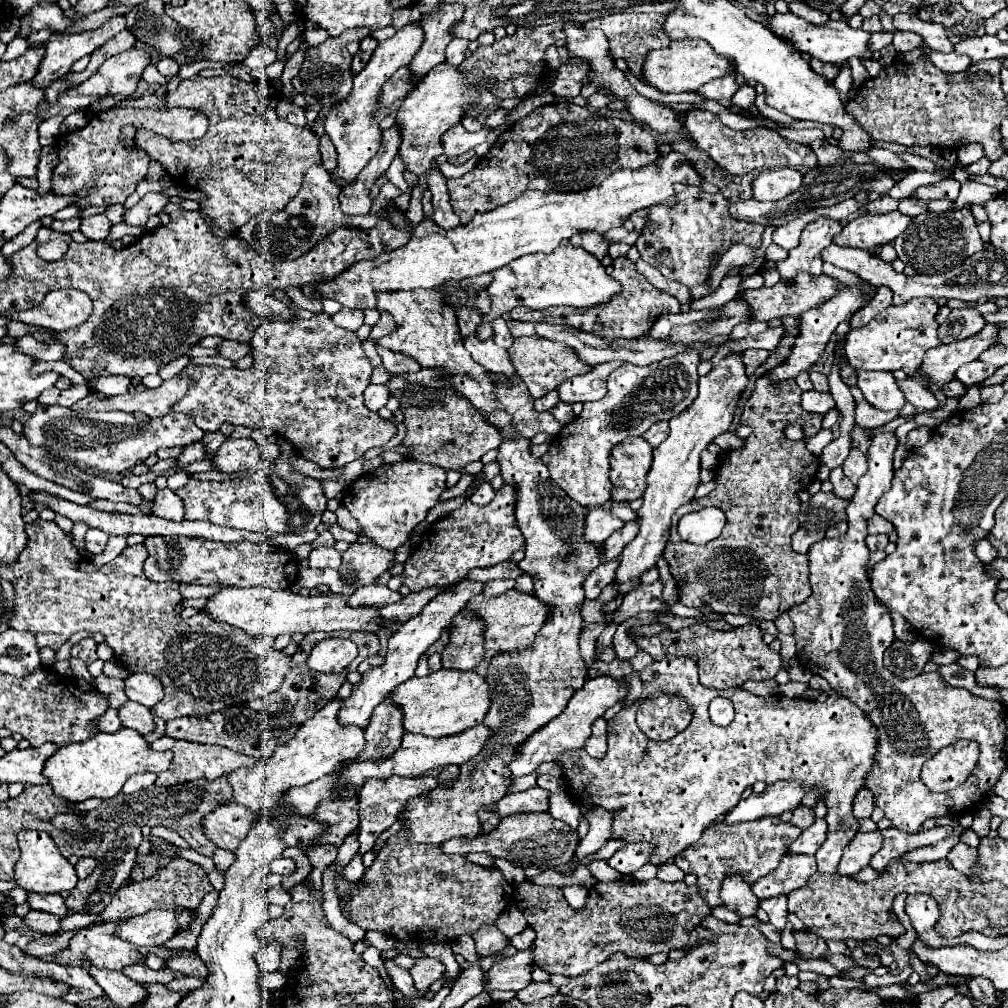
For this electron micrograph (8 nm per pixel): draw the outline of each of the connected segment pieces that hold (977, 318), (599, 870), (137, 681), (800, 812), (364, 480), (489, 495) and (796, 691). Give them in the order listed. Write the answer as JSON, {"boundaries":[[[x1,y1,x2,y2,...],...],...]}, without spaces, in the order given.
{"boundaries":[[[959,308,951,310,947,320,939,328,939,340,943,344,951,344,955,340,963,340,975,336,985,326,985,320,975,308]],[[605,860,591,862,591,864,589,864,589,870,591,870,591,874,593,874,597,880,619,880,619,878,621,878,621,874,615,872,615,870,611,870]],[[131,674,125,680,125,692,129,700,147,708,153,708,163,698,163,686,159,684,159,678,151,674]],[[801,804,797,810,793,810,791,824,799,826,799,828,807,828,807,826,811,826,813,822,815,822,815,812,813,812,813,808]],[[403,460,395,464,381,464,375,472,361,476,347,488,345,506,363,526,365,536,387,550,397,550,411,530,425,520,429,510,437,504,445,490,445,470,435,464]],[[485,482,485,484,481,484,481,486,475,490,475,494,473,494,469,500,471,500,473,504,477,504,477,506,487,506,487,504,493,500,493,496,495,496,495,492,493,492,491,484]],[[790,681,787,684,779,685,778,693,789,698,799,698,808,688,808,684]]]}

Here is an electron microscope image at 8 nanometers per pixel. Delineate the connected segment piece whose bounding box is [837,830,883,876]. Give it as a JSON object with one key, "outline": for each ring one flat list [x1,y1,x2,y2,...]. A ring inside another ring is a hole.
{"outline":[[857,832,857,836,845,846,843,858,839,862,837,872,841,876,851,876,865,868,871,860,871,856,881,848,883,836,881,832]]}

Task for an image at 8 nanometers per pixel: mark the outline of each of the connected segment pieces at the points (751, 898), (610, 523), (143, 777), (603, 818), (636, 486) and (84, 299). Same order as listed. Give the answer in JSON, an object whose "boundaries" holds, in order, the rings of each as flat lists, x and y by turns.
{"boundaries":[[[729,876,721,886,721,900,727,908,735,910,739,916,755,916,759,908,757,896,751,892,749,884,741,876]],[[595,508,587,512,587,522,585,522,585,538,595,544,603,544,613,532,623,528,623,520,611,514,605,508]],[[137,774,137,776,131,776,127,782,125,782,125,786,123,786,123,792,127,792,127,794,133,794,133,792,139,792,139,790,145,790,147,786,151,786,151,784,155,784,155,774]],[[581,806,583,816,589,820,591,828,587,832,587,836,583,838,583,842,577,846,575,856,583,858,587,854,595,854,611,836,611,822,613,818,609,816,609,812,601,810,601,808,589,808,589,806]],[[627,438,611,450,611,502,631,502,643,496,645,476,651,468,651,452,653,448,643,438]],[[53,290,45,296,45,300,23,312,4,314,11,321,27,322,35,326,45,326,53,330,69,330,83,324,93,310,91,298,81,290]]]}

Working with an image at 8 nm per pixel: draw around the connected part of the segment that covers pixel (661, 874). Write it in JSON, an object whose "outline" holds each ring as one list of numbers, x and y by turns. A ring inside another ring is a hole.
{"outline":[[663,864,657,868,657,878,665,882,677,882,677,880,683,880,683,876,685,874,675,864]]}

